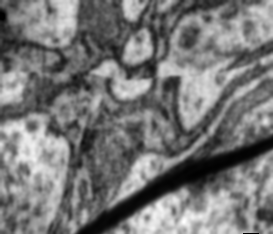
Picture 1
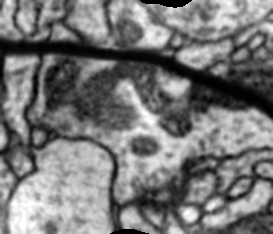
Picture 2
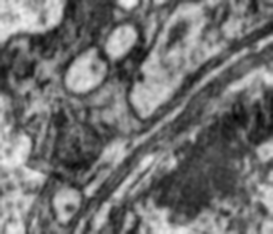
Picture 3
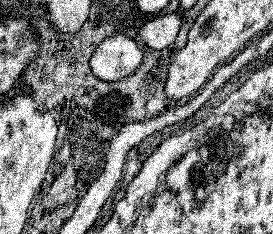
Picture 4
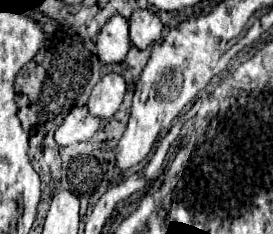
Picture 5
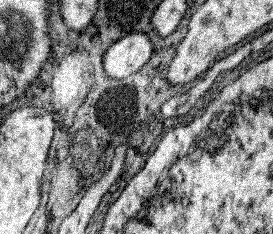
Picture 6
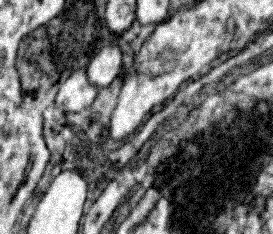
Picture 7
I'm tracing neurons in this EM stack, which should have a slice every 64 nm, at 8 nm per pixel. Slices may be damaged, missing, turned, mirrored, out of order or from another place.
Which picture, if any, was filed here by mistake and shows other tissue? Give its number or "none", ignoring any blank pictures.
2

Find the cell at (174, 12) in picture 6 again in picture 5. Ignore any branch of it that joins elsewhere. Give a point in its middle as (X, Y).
(107, 96)

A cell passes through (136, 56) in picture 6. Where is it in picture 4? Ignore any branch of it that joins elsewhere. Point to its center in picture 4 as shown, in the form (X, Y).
(116, 58)

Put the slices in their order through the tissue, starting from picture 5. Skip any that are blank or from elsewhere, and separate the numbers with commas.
5, 7, 3, 1, 4, 6

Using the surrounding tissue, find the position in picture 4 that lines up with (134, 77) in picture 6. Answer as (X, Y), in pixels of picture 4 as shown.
(133, 77)

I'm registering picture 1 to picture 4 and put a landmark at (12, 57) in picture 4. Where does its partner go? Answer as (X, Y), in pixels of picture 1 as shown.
(3, 66)

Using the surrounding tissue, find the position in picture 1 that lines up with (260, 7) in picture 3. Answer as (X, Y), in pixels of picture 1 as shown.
(270, 23)

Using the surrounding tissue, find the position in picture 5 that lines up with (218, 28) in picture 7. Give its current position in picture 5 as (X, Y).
(210, 38)

